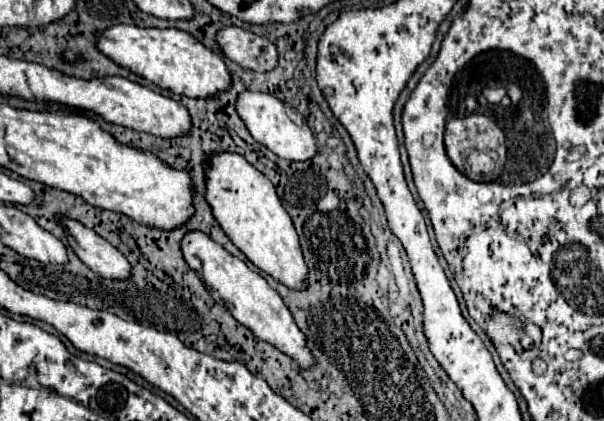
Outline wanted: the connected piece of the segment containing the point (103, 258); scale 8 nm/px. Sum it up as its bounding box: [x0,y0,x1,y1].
[63,220,131,280]

